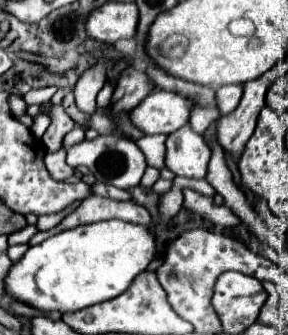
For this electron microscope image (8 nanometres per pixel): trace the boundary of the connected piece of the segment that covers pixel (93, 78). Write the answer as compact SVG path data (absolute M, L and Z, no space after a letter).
M106 61L100 63L100 65L96 65L94 69L86 71L86 73L78 79L78 83L74 85L72 93L74 93L74 99L76 99L76 107L78 107L80 111L90 113L90 115L96 111L96 95L98 95L98 91L100 91L102 85L104 85L106 67L108 67Z

